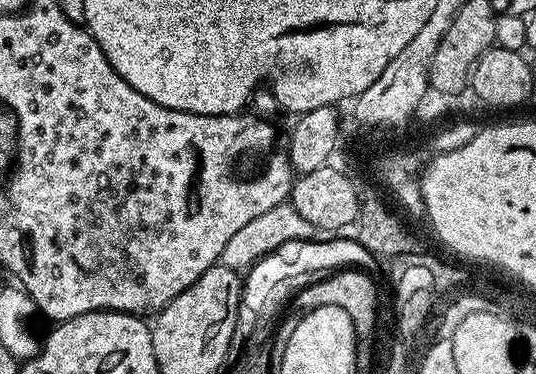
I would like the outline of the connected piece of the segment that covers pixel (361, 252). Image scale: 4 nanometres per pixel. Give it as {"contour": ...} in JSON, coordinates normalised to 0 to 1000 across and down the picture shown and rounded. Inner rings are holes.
{"contour":[[[612,634],[608,644],[597,639],[584,642],[545,642],[530,650],[517,668],[485,690],[461,727],[455,765],[451,773],[451,805],[470,805],[478,799],[478,810],[485,821],[478,826],[493,826],[496,837],[506,837],[511,848],[521,840],[521,821],[515,818],[511,799],[522,799],[532,807],[535,786],[528,767],[532,751],[545,746],[549,735],[582,725],[582,719],[597,719],[610,714],[612,722],[623,725],[644,714],[662,714],[683,725],[696,725],[701,717],[707,695],[703,684],[688,676],[670,642],[659,639],[627,639],[634,634]]]}

